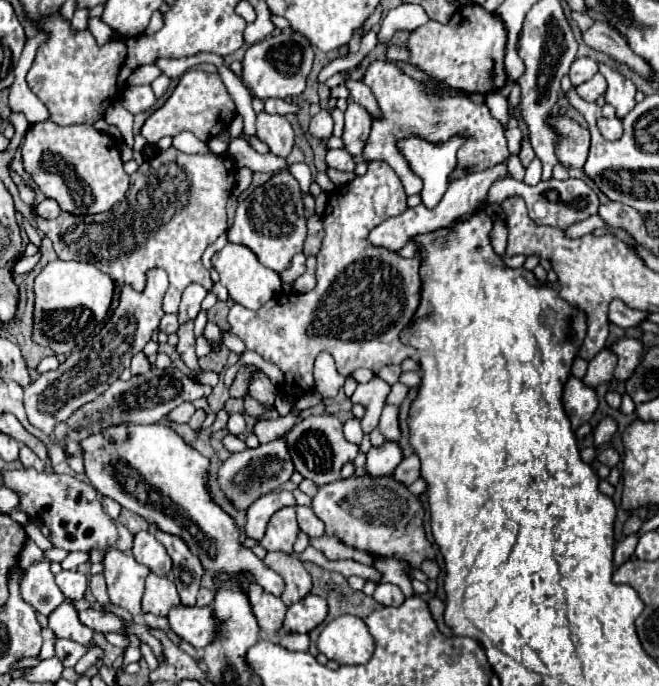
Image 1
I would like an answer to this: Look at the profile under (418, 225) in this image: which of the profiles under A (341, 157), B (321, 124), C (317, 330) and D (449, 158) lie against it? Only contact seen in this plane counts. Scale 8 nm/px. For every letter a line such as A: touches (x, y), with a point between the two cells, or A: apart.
A: apart
B: apart
C: touches (376, 226)
D: touches (438, 202)

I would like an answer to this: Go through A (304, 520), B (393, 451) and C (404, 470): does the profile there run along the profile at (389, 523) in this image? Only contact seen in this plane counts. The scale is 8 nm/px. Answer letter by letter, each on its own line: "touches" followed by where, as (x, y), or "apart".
A: touches (318, 518)
B: touches (377, 475)
C: touches (399, 481)

